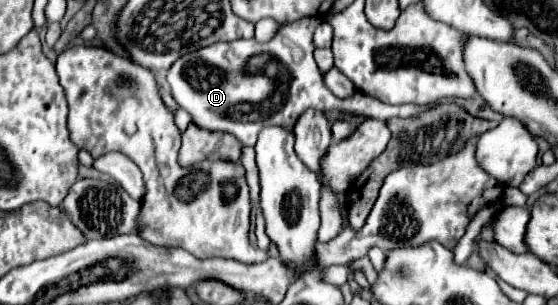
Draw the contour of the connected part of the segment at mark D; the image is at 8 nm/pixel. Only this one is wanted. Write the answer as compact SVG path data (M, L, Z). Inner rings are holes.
M308 17L308 19L300 19L296 23L288 23L284 27L280 27L276 31L276 35L266 41L266 43L258 43L256 39L238 39L238 41L230 41L230 43L214 43L208 47L202 47L200 51L192 51L180 59L176 59L176 63L172 63L172 67L168 69L168 83L172 89L172 97L176 99L176 103L180 107L184 107L190 115L192 121L204 129L210 131L224 131L224 133L232 133L242 145L256 145L258 133L264 127L284 127L284 129L292 129L296 125L296 119L306 111L306 109L316 109L316 111L340 111L344 115L360 115L360 117L374 117L374 119L390 119L390 117L412 117L418 115L422 111L432 109L432 105L386 105L380 103L378 99L372 99L370 95L364 95L362 91L354 91L354 95L350 95L348 99L340 99L336 95L332 95L332 91L328 91L328 87L322 81L322 73L312 57L314 51L314 43L312 43L312 35L314 29L318 27L320 19L316 17Z

